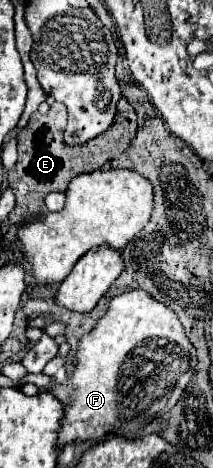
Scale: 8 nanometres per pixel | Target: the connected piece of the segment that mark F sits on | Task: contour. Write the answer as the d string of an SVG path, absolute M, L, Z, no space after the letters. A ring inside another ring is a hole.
M131 290L113 298L107 314L87 336L81 338L77 360L79 362L69 382L51 388L65 406L65 418L59 430L61 448L75 440L103 440L111 434L131 436L141 430L141 422L145 424L159 412L171 410L183 396L183 390L197 368L197 350L191 346L179 316L167 308L167 304L151 298L145 290Z

